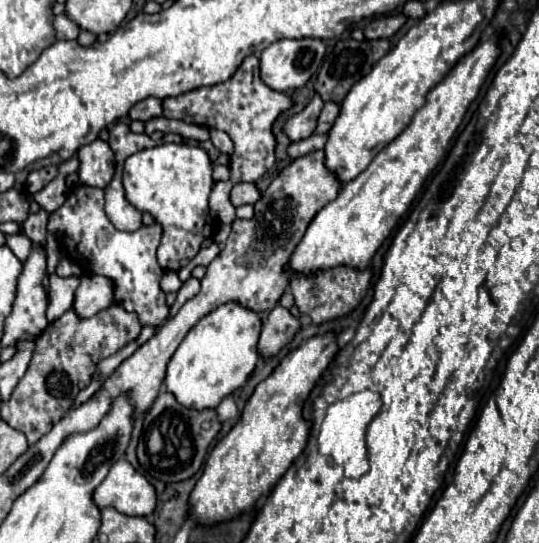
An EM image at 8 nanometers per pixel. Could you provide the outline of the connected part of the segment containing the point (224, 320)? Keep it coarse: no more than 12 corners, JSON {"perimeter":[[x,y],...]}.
{"perimeter":[[220,305],[180,343],[166,389],[218,407],[260,359],[262,317]]}

